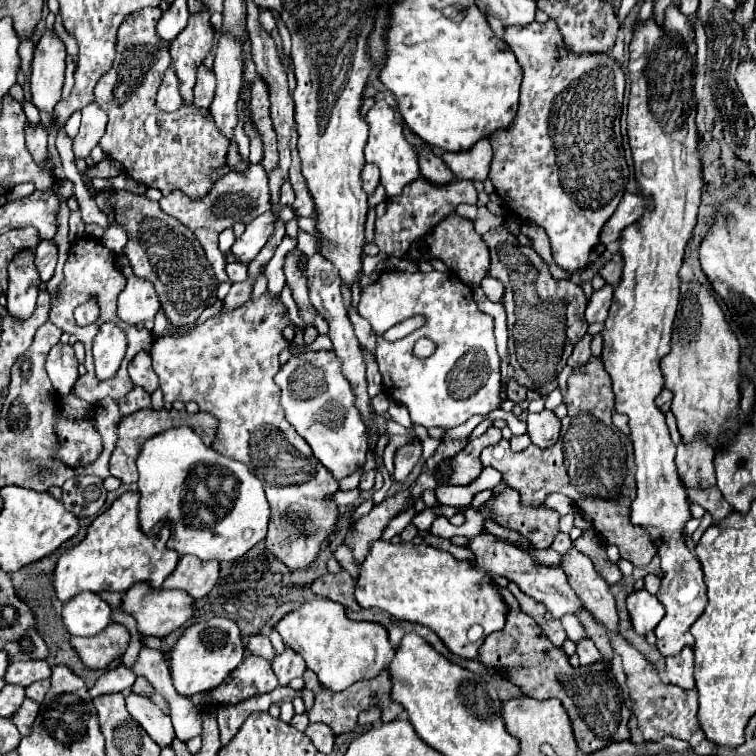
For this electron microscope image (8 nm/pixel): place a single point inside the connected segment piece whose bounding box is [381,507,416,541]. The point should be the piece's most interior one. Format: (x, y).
(395, 527)

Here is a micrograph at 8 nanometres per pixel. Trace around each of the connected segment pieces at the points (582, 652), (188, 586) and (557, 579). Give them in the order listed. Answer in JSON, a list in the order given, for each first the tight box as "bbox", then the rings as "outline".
[{"bbox":[576,640,602,666],"outline":[[[592,640],[580,642],[580,644],[578,644],[576,654],[578,654],[578,658],[580,658],[580,664],[582,664],[582,666],[592,666],[592,664],[600,662],[600,658],[602,658],[602,654],[598,652],[598,648],[594,646],[594,642],[592,642]]]},{"bbox":[164,556,220,600],"outline":[[[180,556],[176,570],[164,580],[164,590],[184,590],[194,600],[204,598],[220,576],[220,564],[210,560],[202,562],[194,556]]]},{"bbox":[470,534,586,620],"outline":[[[482,534],[482,536],[472,538],[470,540],[470,550],[476,556],[476,566],[478,568],[482,568],[484,572],[496,572],[496,574],[500,574],[500,576],[516,582],[524,594],[528,594],[534,600],[542,602],[546,606],[546,610],[554,618],[560,620],[566,614],[578,614],[578,612],[586,610],[584,604],[582,604],[582,600],[570,588],[570,584],[568,584],[566,574],[564,574],[562,568],[558,568],[558,566],[550,566],[550,568],[548,566],[540,566],[526,552],[518,550],[512,544],[506,544],[506,542],[496,540],[492,534]]]}]

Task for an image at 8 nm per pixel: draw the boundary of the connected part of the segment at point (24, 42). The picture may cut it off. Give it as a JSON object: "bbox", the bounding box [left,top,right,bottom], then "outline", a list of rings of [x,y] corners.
{"bbox":[18,38,34,77],"outline":[[[22,38],[18,47],[18,54],[21,58],[21,68],[25,77],[31,76],[31,62],[33,59],[34,45],[31,38]]]}

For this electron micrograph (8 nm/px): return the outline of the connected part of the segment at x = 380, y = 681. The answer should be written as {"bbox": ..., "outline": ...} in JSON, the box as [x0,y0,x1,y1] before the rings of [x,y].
{"bbox":[304,670,402,734],"outline":[[[312,670],[304,672],[304,680],[306,680],[306,688],[312,690],[312,694],[314,694],[314,708],[308,712],[310,722],[324,722],[334,730],[334,734],[344,734],[344,732],[352,730],[356,726],[358,714],[372,706],[378,706],[382,710],[382,722],[392,722],[402,712],[402,706],[398,706],[396,702],[390,702],[390,680],[388,680],[386,670],[382,670],[376,678],[354,682],[350,688],[346,688],[342,692],[332,692],[332,690],[324,688]]]}

